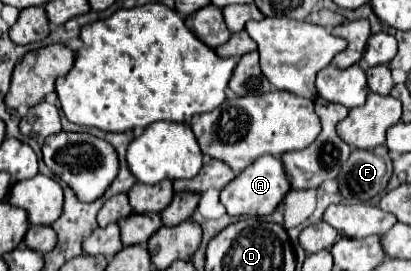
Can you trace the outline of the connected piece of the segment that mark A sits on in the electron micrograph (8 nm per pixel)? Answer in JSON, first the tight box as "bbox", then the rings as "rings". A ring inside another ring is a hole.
{"bbox":[220,156,290,216],"rings":[[[260,156],[220,192],[220,202],[226,206],[226,212],[232,216],[268,216],[278,208],[278,204],[284,202],[288,186],[290,182],[288,176],[284,174],[280,158]]]}

